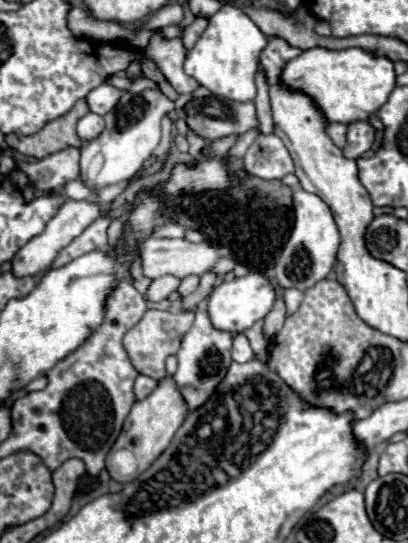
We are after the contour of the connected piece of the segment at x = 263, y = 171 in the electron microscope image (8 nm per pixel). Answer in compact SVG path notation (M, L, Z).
M258 133L254 143L248 147L244 159L244 169L250 175L260 179L282 179L284 175L292 173L290 169L290 153L280 137Z

